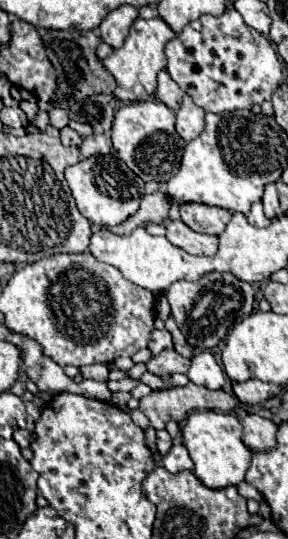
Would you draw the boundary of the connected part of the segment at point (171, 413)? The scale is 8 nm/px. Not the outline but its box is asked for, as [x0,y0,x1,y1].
[140,383,236,429]

